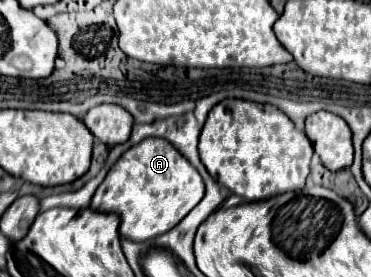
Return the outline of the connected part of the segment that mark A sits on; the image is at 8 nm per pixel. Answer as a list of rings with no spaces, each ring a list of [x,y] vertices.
[[[147,138],[131,146],[107,172],[97,188],[91,208],[97,212],[115,212],[121,218],[119,234],[123,238],[145,242],[175,228],[203,198],[205,188],[195,166],[163,138]]]

